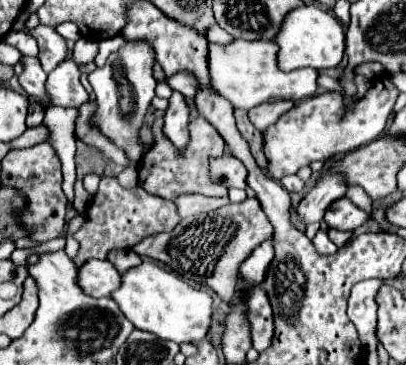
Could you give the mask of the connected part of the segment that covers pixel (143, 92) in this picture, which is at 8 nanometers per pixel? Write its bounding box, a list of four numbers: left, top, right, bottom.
[89,39,157,161]

